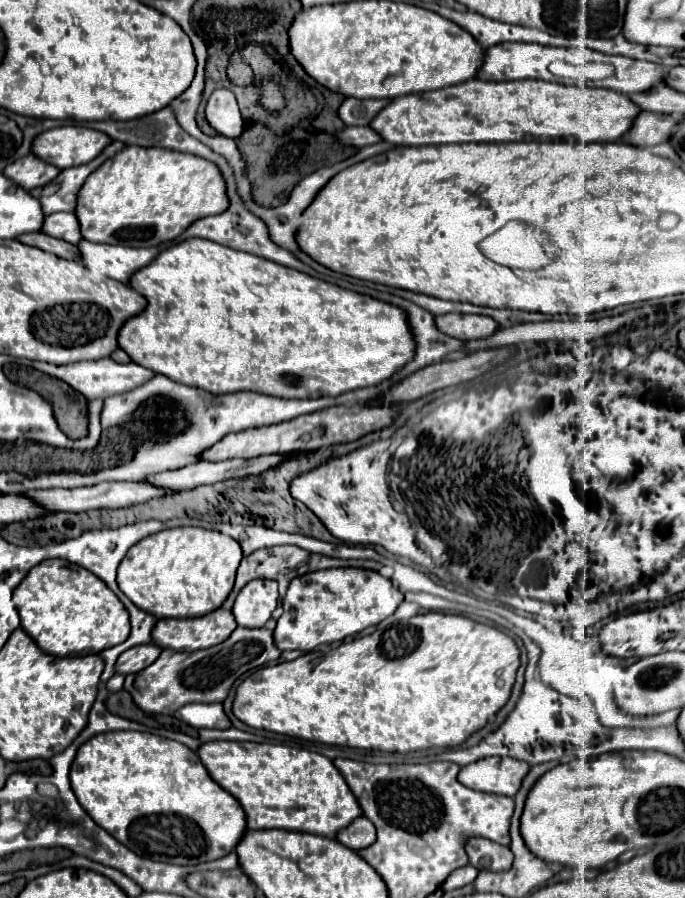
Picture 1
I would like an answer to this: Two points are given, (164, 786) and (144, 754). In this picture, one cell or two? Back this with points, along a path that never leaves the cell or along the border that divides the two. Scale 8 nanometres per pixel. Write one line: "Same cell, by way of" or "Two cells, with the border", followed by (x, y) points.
Same cell, by way of (154, 765)

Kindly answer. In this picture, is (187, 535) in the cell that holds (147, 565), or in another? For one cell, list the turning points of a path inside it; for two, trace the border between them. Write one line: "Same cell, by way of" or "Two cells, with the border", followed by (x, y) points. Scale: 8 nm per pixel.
Same cell, by way of (154, 564)

